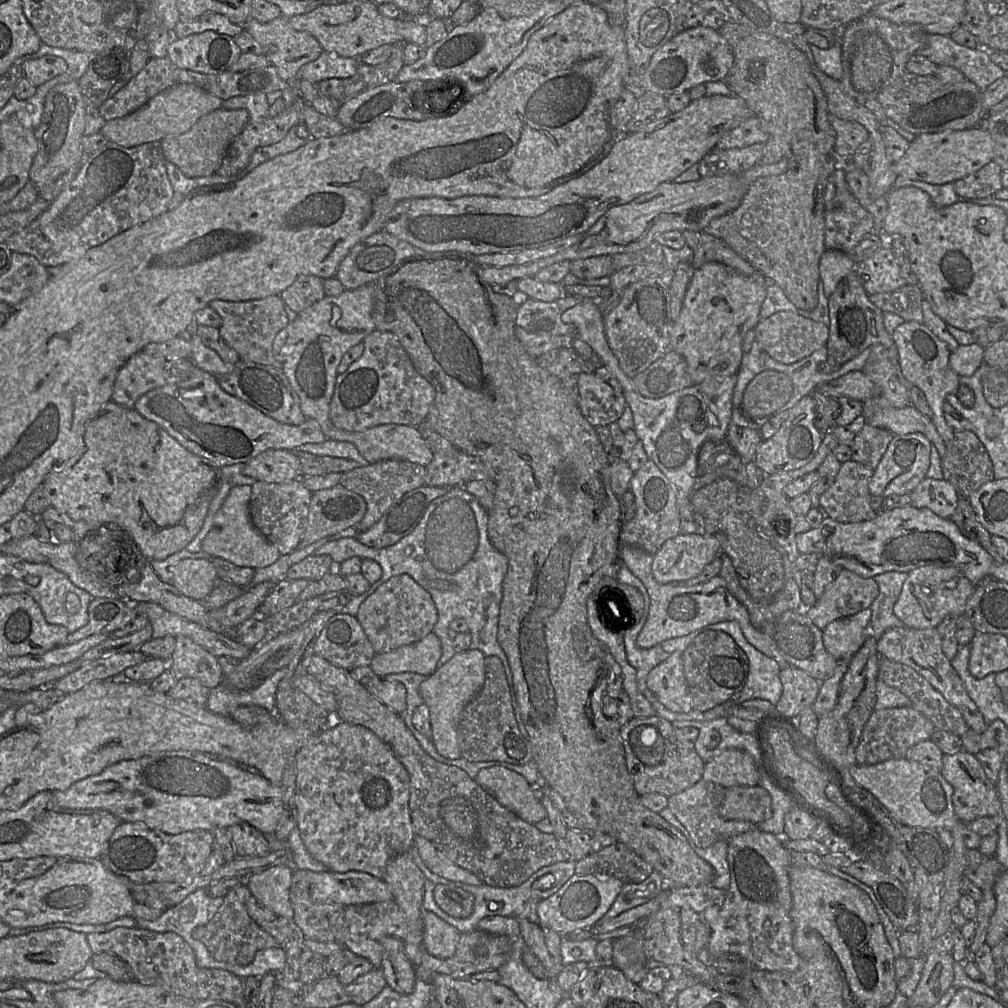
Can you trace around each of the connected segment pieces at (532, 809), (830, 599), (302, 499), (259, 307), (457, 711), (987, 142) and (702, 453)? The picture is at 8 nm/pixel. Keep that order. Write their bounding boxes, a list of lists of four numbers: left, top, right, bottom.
[[476,766,547,824],[803,569,879,630],[249,478,312,555],[208,295,289,369],[419,649,485,758],[892,126,994,184],[694,440,763,491]]

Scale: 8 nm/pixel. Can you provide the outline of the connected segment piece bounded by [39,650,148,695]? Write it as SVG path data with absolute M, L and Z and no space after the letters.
M139 650L114 654L88 661L52 684L45 684L39 687L55 688L67 695L82 689L93 681L112 679L114 676L122 674L126 668L147 659L148 657Z

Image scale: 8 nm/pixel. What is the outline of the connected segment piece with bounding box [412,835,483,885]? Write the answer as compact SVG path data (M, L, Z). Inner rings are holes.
M415 835L412 846L417 848L422 861L429 870L438 876L452 882L462 882L470 885L483 883L470 871L449 861L427 839Z

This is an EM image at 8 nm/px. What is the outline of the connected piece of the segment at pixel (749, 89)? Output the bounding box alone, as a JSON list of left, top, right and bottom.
[703,21,841,311]

